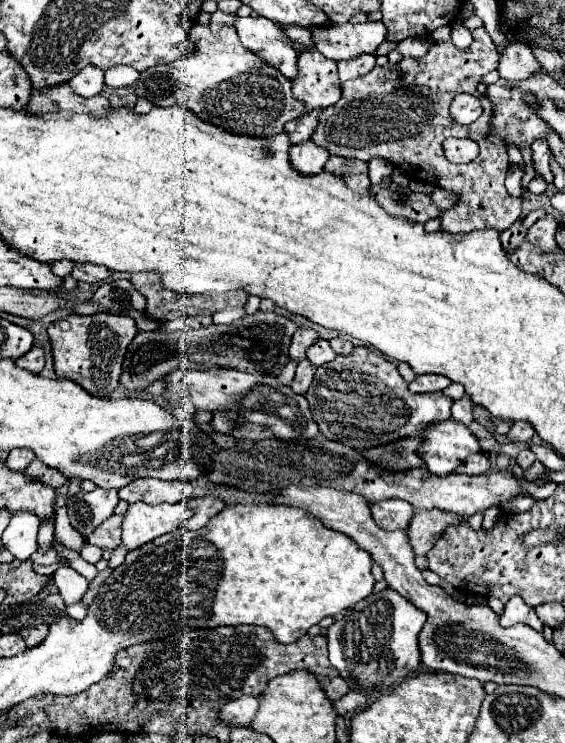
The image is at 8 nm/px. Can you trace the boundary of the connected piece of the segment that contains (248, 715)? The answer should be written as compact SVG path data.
M241 696L229 704L225 704L225 710L221 710L221 720L227 726L249 726L259 710L259 698L257 696Z

